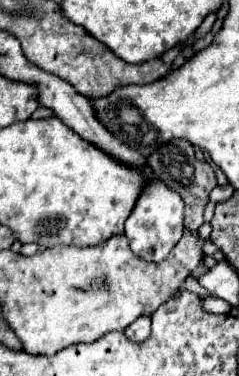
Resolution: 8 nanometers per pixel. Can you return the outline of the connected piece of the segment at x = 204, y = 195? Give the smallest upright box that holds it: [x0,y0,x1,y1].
[146,141,218,231]

